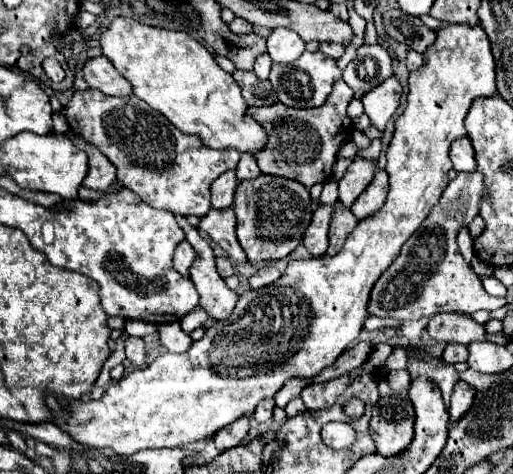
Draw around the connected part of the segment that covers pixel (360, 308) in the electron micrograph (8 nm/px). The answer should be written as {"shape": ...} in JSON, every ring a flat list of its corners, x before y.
{"shape":[[447,24,443,28,437,30,437,40,433,42,433,46,425,52,425,62,419,70,411,72,409,76,409,96,407,96,407,108,405,112,395,120,395,132,393,132,393,138,389,142,389,148,387,148,387,174,389,174,389,194,387,194,387,200,383,204,383,208,379,212,375,212,373,216,367,216,365,220,357,222,357,228,353,228,353,232,349,234,349,240,345,240,345,248,341,248,341,252,337,252,335,256,323,256,323,258,309,258,309,260,295,260,287,266,287,270,283,272,283,276,267,286,267,288,261,288,261,290,247,290,243,294,239,294,237,298,237,306,233,310,233,314,225,320,217,320,213,322,213,326,207,326,205,328,205,336,201,340,195,340,189,348,189,352,183,352,181,356,177,354,161,354,153,360,153,364,147,364,145,368,139,368,139,370,133,370,129,376,123,376,121,382,115,382,107,388,107,392,103,394,101,400,93,400,93,398,81,398,81,400,73,400,69,404,71,412,65,412,57,400,53,396,47,398,47,406,51,408,51,412,57,418,57,426,63,428,67,434,73,436,73,440,77,440,79,444,85,444,85,446,93,446,93,448,111,448,115,450,117,454,121,456,131,456,139,450,145,450,145,448,179,448,179,446,185,446,185,444,191,444,191,442,197,442,197,440,203,440,203,438,209,438,213,436,217,430,221,430,223,426,235,422,237,418,241,416,253,416,253,410,255,406,263,400,263,398,273,398,281,386,291,380,291,378,313,378,317,376,323,368,335,364,337,356,347,350,351,346,353,340,359,338,361,330,363,330,363,322,365,318,369,316,367,312,367,304,369,304,369,294,371,294,371,288,373,288,373,282,379,280,379,276,395,262,395,258,399,256,399,250,401,246,411,238,411,234,423,224,423,220,429,216,431,208,439,202,443,190,447,188,449,184,449,178,447,178,447,172,451,170,451,160,449,160,449,146,453,140,465,136,465,126,463,126,463,120,465,120,465,114,469,112,469,106,475,98,479,96,495,96,497,94,497,88,495,88,495,60,493,60,493,54,491,54,491,46,489,46,489,38,485,36,485,30,481,26,465,26,465,24]]}

